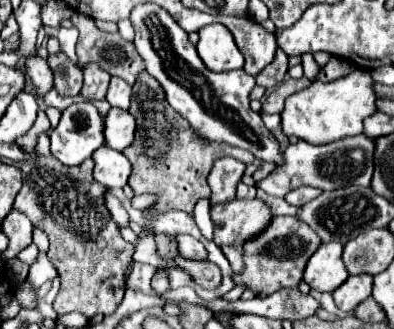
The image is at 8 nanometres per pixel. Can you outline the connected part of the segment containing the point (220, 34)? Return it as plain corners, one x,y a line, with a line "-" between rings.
211,24
199,30
197,52
211,72
227,72
243,68
243,54
235,46
231,32
221,24

